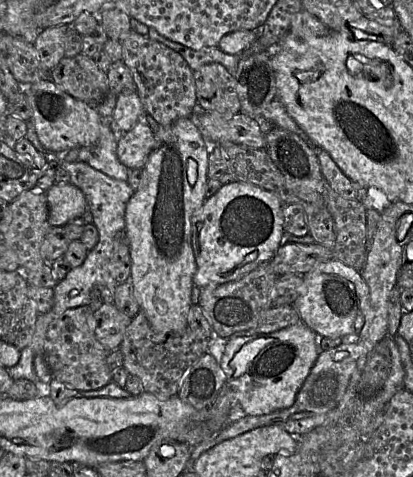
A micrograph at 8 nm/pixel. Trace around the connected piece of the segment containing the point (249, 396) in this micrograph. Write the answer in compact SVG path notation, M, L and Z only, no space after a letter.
M303 323L269 334L238 334L225 343L219 365L225 374L225 383L232 390L237 404L245 415L260 416L269 414L293 405L296 395L309 375L319 353L317 334Z

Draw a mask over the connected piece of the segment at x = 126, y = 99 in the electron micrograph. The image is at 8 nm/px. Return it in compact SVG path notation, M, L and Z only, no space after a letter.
M123 91L117 96L114 112L109 119L113 131L124 134L143 119L144 106L137 91Z

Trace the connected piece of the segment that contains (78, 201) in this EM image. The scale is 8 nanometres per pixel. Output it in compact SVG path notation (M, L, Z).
M55 183L45 193L50 226L64 226L70 220L81 217L88 210L84 193L71 183Z

